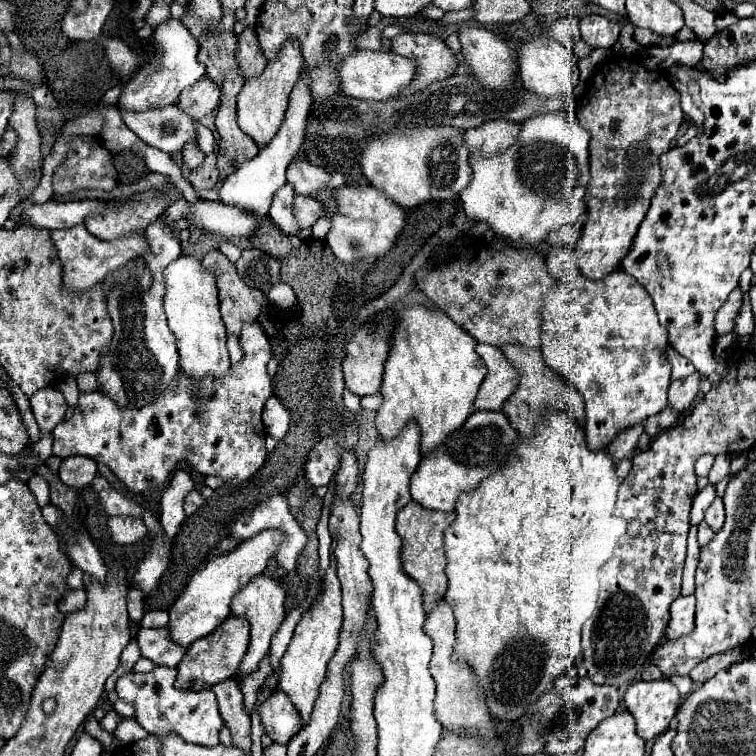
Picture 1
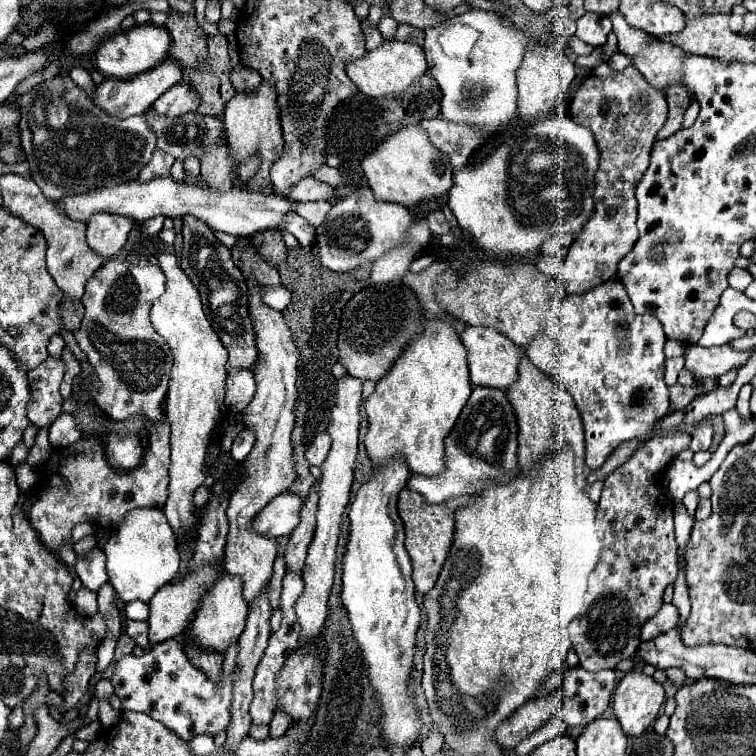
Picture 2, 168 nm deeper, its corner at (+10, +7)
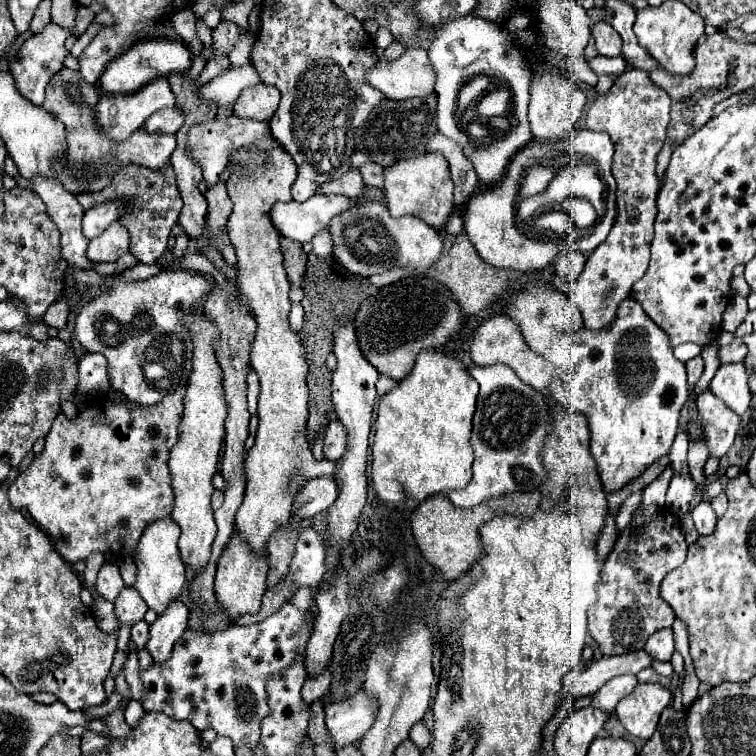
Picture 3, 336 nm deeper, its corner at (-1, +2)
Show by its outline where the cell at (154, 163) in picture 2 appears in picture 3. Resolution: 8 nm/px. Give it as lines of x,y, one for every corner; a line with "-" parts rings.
128,165
114,175
112,185
98,193
82,193
76,197
84,209
90,209
98,203
110,199
124,199
128,201
128,211
120,219
120,223
130,231
130,253
140,263
154,263
166,249
170,229
178,223
178,215
182,209
182,197
176,185
176,173
172,165
164,165
162,169
148,169
140,165

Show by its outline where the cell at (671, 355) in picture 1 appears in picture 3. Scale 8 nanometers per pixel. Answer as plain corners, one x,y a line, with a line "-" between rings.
700,355
694,357
694,359
690,359
690,361
686,363
686,369
688,369
688,383
690,383
690,387
693,387
702,376
704,366
704,360

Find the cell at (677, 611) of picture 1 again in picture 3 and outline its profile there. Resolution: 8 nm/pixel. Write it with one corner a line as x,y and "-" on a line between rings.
672,629
656,631
652,637
648,637
644,649
658,661
670,661
672,653
674,653
674,633
672,633

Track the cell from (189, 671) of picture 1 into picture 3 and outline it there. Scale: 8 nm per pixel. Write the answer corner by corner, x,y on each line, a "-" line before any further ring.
234,531
228,547
218,559
218,569
216,569
216,579
214,579
216,599
220,601
222,609
228,613
230,623
234,623
236,617
252,615
260,611
260,603
266,591
266,573
268,573
268,559
258,557
252,551
248,551
248,545
244,545
244,541

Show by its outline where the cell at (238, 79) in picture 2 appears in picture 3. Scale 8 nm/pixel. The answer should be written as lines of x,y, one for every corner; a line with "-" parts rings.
258,83
256,87
248,87
244,89
244,93
240,93
234,105
234,115
258,121
270,121
278,107
278,101
280,101
280,91
276,87

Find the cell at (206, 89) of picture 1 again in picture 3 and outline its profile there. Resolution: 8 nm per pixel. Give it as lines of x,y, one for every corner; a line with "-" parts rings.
172,107
172,109
160,109
152,117
148,117
144,129
150,133
176,133
182,123
184,123
184,113

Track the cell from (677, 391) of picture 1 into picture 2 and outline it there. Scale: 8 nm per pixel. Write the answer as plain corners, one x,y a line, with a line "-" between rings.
729,344
715,346
715,348
701,348
701,346
687,346
685,352
685,368
695,372
695,378
705,376
723,376
733,368
743,368
751,358
753,350
733,350

